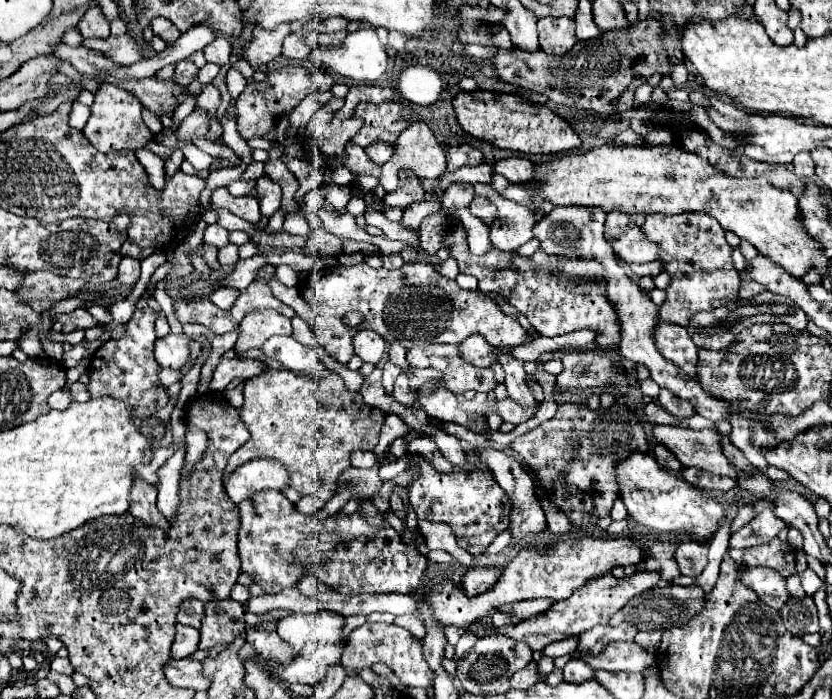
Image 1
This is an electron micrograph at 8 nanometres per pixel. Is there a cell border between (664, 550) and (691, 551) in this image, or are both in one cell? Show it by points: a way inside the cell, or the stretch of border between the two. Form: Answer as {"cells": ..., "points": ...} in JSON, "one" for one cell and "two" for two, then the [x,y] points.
{"cells":"two","points":[[681,539],[681,546],[679,550],[676,552],[676,560],[679,564],[680,572],[682,573],[682,575]]}

